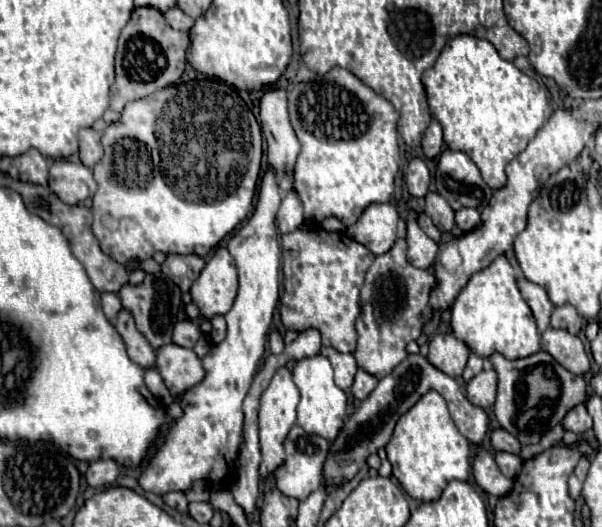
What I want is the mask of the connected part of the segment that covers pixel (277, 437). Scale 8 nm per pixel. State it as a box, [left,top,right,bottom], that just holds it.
[258,366,300,478]

